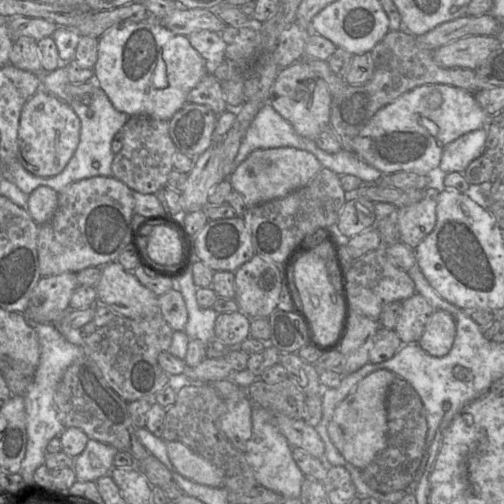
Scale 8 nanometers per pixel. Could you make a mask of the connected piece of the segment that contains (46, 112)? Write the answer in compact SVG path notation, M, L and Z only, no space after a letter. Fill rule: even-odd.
M40 89L25 103L20 114L17 160L31 174L52 177L67 165L80 141L80 119L65 101Z

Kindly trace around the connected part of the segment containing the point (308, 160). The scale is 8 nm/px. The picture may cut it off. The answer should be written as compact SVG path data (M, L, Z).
M293 147L257 149L233 170L229 181L232 189L243 196L248 209L249 206L283 198L306 186L322 168L319 160L305 150Z

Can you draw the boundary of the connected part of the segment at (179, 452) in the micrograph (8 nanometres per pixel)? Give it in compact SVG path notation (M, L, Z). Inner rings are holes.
M179 441L166 442L168 457L175 470L188 480L210 487L224 487L221 471Z

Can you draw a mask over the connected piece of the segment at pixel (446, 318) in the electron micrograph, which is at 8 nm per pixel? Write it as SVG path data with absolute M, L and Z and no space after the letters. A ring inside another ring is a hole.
M434 310L418 344L429 355L442 357L449 353L456 337L456 321L447 311Z

